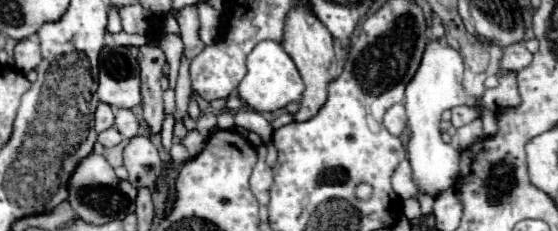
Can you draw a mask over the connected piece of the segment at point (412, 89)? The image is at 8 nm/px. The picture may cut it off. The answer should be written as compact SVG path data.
M430 41L420 69L414 75L414 79L406 87L406 113L408 113L408 127L410 127L410 139L406 145L408 161L412 165L412 177L420 193L426 193L430 197L438 197L446 189L454 187L458 179L458 151L442 141L440 135L440 117L444 109L452 109L454 105L462 105L466 101L466 93L462 89L462 57L458 51L454 51L448 45L442 45L440 41Z

